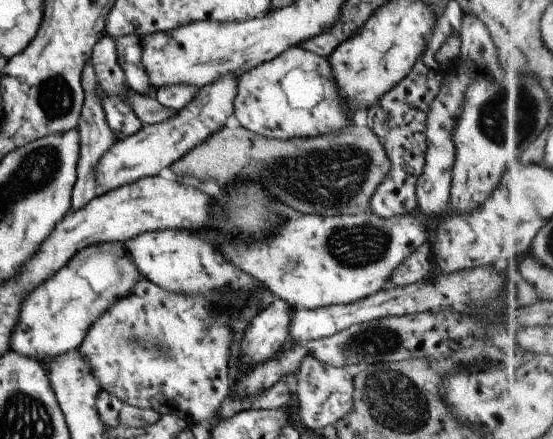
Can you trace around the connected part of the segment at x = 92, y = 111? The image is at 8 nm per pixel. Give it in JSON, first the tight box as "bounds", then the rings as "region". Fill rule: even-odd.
{"bounds":[72,62,114,210],"region":[[[90,62],[86,63],[81,75],[81,84],[83,89],[83,108],[81,109],[80,121],[77,127],[79,133],[79,160],[77,165],[76,186],[72,194],[72,210],[81,210],[96,197],[96,176],[95,167],[99,159],[106,153],[106,150],[114,142],[112,130],[108,127],[105,120],[105,113],[101,104],[101,98],[97,93],[96,74],[94,66]]]}

